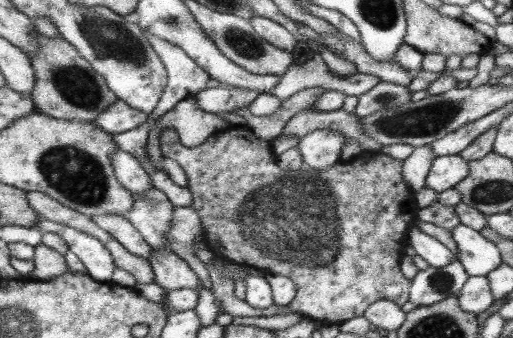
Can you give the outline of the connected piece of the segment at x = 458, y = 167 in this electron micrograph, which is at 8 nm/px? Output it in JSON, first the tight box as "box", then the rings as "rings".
{"box":[426,154,469,192],"rings":[[[460,154],[437,157],[431,165],[426,186],[442,192],[456,186],[469,175],[469,163]]]}

